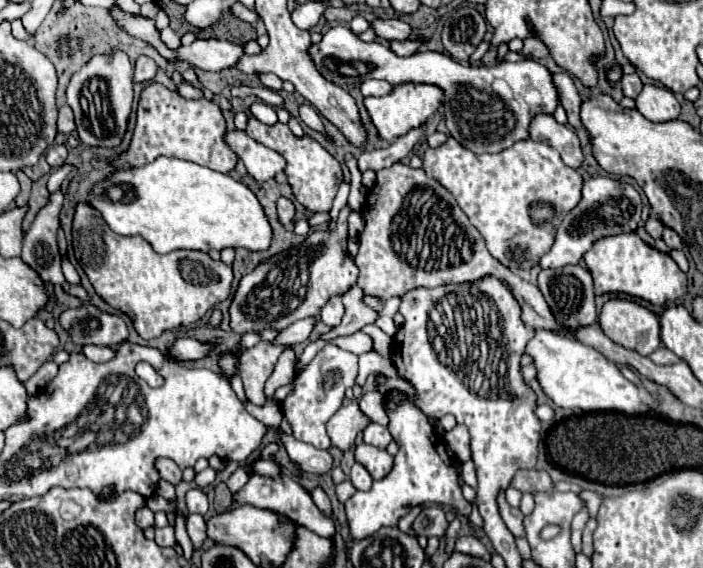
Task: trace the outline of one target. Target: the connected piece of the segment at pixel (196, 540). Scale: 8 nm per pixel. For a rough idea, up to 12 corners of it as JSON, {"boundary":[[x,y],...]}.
{"boundary":[[188,515],[188,535],[194,549],[202,549],[206,521],[202,515]]}

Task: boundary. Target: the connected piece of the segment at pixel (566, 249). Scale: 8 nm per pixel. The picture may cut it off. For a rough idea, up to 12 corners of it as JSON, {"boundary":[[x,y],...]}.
{"boundary":[[590,177],[542,269],[578,265],[598,239],[636,231],[632,185]]}

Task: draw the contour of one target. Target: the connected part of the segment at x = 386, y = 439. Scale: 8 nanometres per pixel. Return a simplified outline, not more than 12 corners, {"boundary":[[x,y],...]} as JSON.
{"boundary":[[370,423],[364,429],[364,441],[386,449],[392,435],[386,427]]}

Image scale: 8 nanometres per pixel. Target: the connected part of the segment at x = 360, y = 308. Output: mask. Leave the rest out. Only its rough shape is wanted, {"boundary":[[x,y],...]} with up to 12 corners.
{"boundary":[[350,287],[342,297],[346,313],[338,327],[320,335],[324,341],[346,337],[374,323],[378,313],[366,307],[362,289]]}

